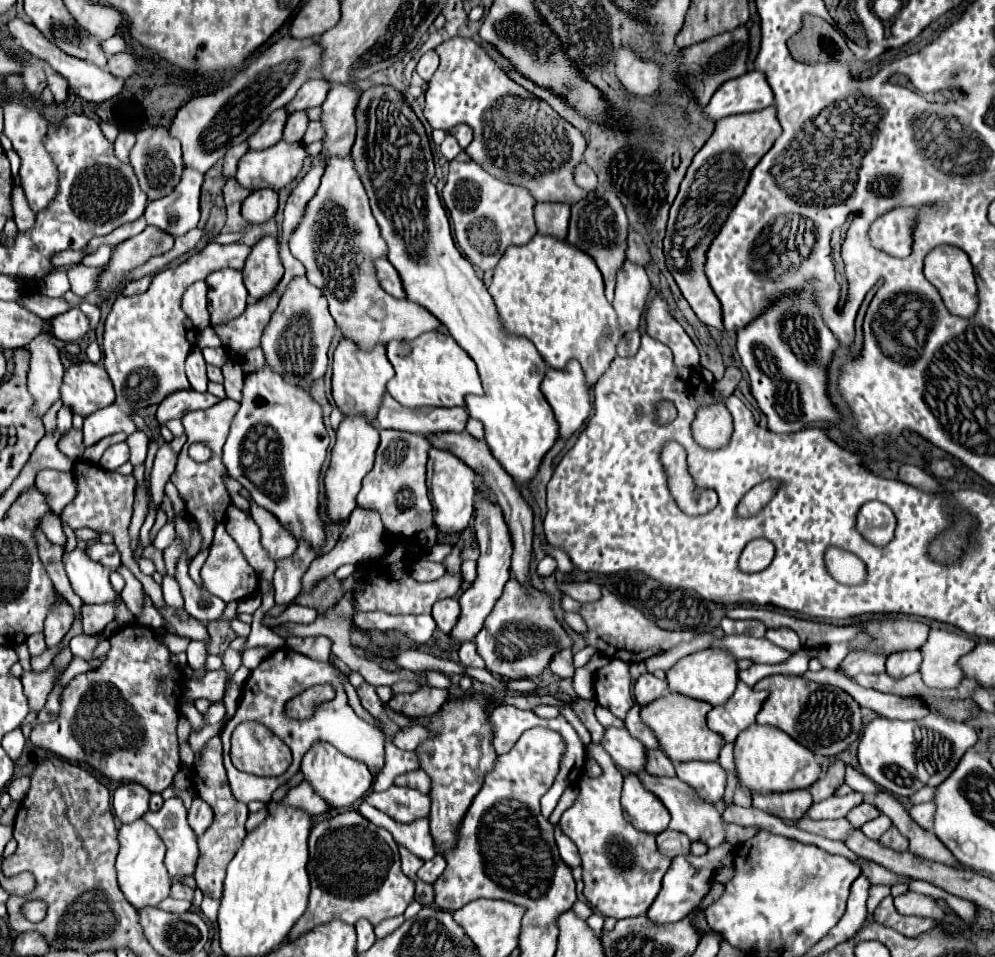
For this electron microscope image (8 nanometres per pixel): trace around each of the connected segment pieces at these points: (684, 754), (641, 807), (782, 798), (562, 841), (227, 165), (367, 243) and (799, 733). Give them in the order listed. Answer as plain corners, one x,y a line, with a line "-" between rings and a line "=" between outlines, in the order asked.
666,692
660,700
642,708
640,718
642,722
654,732
660,750
672,762
688,762
688,760
702,760
702,762
716,762
718,752
724,746
724,740
708,730
706,714
712,710
706,702
696,702
692,698
682,698
680,694
=
628,774
624,778
620,802
624,818
636,830
660,834
668,828
668,810
664,810
664,804
660,804
658,798
652,798
652,794
648,794
648,790
640,786
640,780
634,774
=
792,790
782,794
754,794
752,806
778,816
782,820
800,820
806,808
812,806
812,796
808,790
=
558,824
554,826
554,838
556,838
556,844
558,844
558,850
560,850
562,860
564,860
570,868
580,866
580,854
578,854
578,850
576,850
576,844
560,830
=
238,144
238,146
234,146
232,150
226,152
226,156
224,156
224,170
222,170
224,180
234,178
234,174
236,174
236,164
238,164
238,160
242,158
244,152
248,152
246,144
=
350,156
332,158
328,162
320,190
316,198
308,202
308,210
290,238
290,252
304,264
306,278
314,286
320,286
320,290
324,290
324,296
328,298
330,304
330,314
336,320
336,326
340,328
342,336
356,342
356,346
360,346
362,350
370,350
378,344
388,344
390,340
414,340
416,336
436,330
440,326
440,322
436,322
436,318
432,318
428,310
408,300
392,298
376,282
376,272
372,270
372,262
378,256
386,256
386,242
380,236
380,228
368,206
366,190
352,166
=
766,676
760,680
754,690
766,690
768,698
758,714
758,724
776,726
778,730
786,732
798,744
806,746
814,754
820,756
836,756
846,750
862,730
862,714
860,706
854,702
850,694
836,686
816,684
802,676

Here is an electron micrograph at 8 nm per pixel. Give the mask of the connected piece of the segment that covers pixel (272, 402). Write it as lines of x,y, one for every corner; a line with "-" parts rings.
268,364
246,374
240,410
232,420
230,436
224,444
224,466
230,476
242,482
242,486
250,492
252,500
258,506
266,506
266,510
272,510
272,514
276,514
276,518
280,518
280,522
288,526
288,530
292,530
296,538
304,538
308,544
314,546
316,552
322,548
326,538
324,524
318,514
318,476
326,458
328,442
330,438
322,422
322,408
308,390
284,382
284,378

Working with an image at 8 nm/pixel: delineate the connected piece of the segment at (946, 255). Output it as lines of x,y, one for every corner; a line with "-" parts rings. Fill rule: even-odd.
942,244
942,246
936,246
934,250
930,250
928,256
924,258
924,276
938,288
938,292
944,298
946,308
952,314
964,316
964,318
970,318
972,314
976,314
978,296
976,296
974,272
972,272
972,264
970,264
968,256
960,248

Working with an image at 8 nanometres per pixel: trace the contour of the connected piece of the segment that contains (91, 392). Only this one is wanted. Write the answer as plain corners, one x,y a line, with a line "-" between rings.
80,362
66,368
60,396
66,406
82,416
110,406
116,398
106,370
92,362

